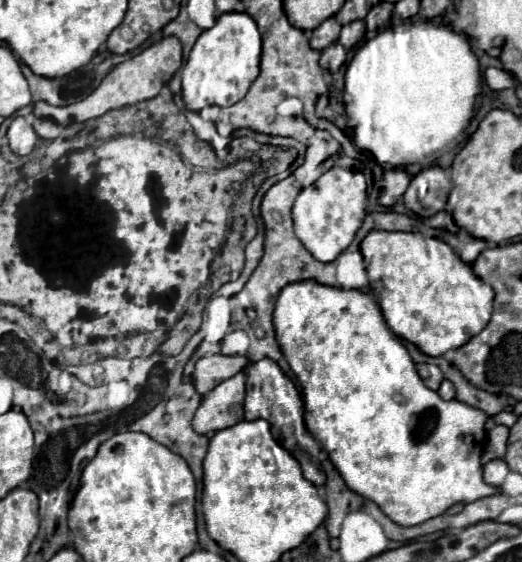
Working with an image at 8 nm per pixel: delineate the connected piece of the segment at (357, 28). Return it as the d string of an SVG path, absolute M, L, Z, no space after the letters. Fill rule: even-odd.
M355 20L353 24L345 24L343 26L339 42L345 48L353 48L355 44L359 44L363 40L363 36L365 36L365 22L363 20Z

